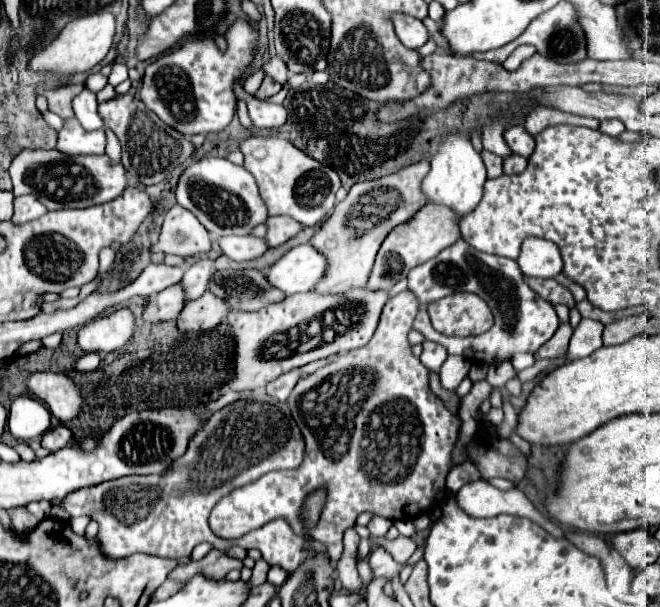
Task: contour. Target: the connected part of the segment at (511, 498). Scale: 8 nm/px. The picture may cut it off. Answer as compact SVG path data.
M476 480L476 482L462 486L456 492L456 498L460 502L460 508L474 518L492 518L492 516L500 516L500 514L516 514L516 516L530 518L536 524L542 524L554 536L564 536L564 530L558 524L554 524L550 518L540 514L518 488L502 492L486 480Z

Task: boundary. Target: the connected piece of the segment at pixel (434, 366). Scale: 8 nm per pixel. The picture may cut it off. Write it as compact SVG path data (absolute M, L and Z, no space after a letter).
M426 340L422 346L424 346L422 356L420 356L422 364L424 364L424 366L426 366L430 372L438 374L438 372L440 372L440 366L442 366L442 364L444 364L444 360L448 358L446 350L444 350L442 346L434 344L434 342L428 342L428 340Z

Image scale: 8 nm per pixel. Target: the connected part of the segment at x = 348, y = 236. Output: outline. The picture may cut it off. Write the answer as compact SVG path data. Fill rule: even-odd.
M420 160L416 164L404 166L402 170L368 180L368 182L358 182L350 188L348 196L344 202L336 204L332 216L322 224L322 228L312 236L310 244L318 248L326 258L330 258L332 266L330 272L326 274L328 278L318 284L318 292L346 292L354 286L366 286L368 276L374 266L374 258L384 242L384 238L398 226L410 220L424 204L426 196L420 188L422 178L428 174L430 162ZM402 198L402 202L400 202Z

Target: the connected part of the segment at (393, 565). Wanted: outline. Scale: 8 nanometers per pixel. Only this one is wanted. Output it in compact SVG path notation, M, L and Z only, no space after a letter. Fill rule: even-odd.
M376 548L370 554L368 562L370 562L374 578L384 578L386 582L392 582L404 570L404 566L406 566L406 564L398 564L390 554L384 554L382 548Z

